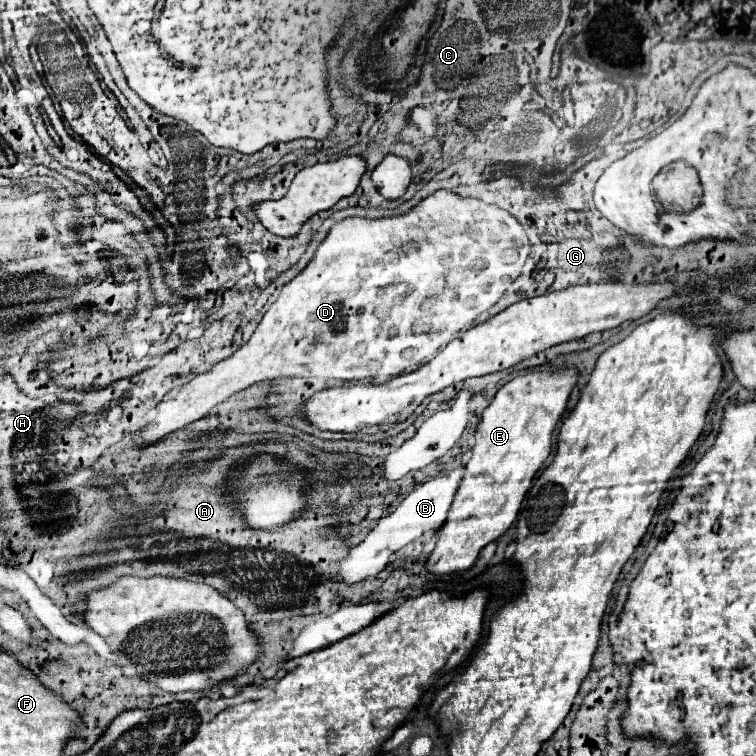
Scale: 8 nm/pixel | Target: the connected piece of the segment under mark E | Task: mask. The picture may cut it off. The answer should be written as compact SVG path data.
M574 368L560 372L526 372L506 382L496 392L476 428L472 456L466 464L448 518L438 530L436 548L426 560L428 572L444 576L470 570L480 550L496 542L514 524L536 472L550 456L552 430L566 410L576 380L578 372Z

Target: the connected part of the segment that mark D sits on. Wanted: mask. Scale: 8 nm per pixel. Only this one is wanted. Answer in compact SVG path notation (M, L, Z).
M438 190L436 194L424 198L416 208L412 208L408 214L404 216L394 216L394 218L380 218L380 220L366 220L366 218L346 218L342 222L336 222L332 226L332 230L328 232L328 236L324 238L324 242L318 246L316 256L312 258L312 262L292 280L288 282L278 300L270 306L270 310L264 314L262 322L258 324L256 332L252 334L252 338L238 348L232 356L224 358L222 362L218 362L212 370L198 374L196 378L192 378L190 382L186 382L176 396L166 396L162 402L158 402L156 406L156 418L150 420L148 424L144 424L140 428L140 434L132 438L130 446L134 448L148 448L156 442L160 442L164 436L168 436L170 432L176 432L184 426L188 426L194 420L200 420L202 416L206 416L216 404L220 404L222 400L230 398L232 394L256 384L256 382L264 382L264 380L274 380L274 378L282 378L282 376L314 376L314 378L338 378L342 382L350 382L350 380L366 380L366 378L374 378L374 376L384 376L384 378L392 378L398 376L402 372L414 370L426 362L430 362L460 330L464 330L468 324L472 324L484 310L488 310L492 304L498 302L498 298L506 292L506 288L520 276L522 266L528 258L528 238L524 234L522 224L514 218L508 216L506 210L496 208L494 204L482 204L482 200L476 198L460 198L454 192L448 190Z

